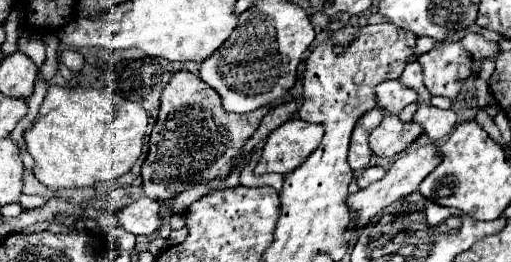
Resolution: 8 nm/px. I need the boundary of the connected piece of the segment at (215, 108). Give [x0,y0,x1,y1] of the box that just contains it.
[142,71,270,199]

